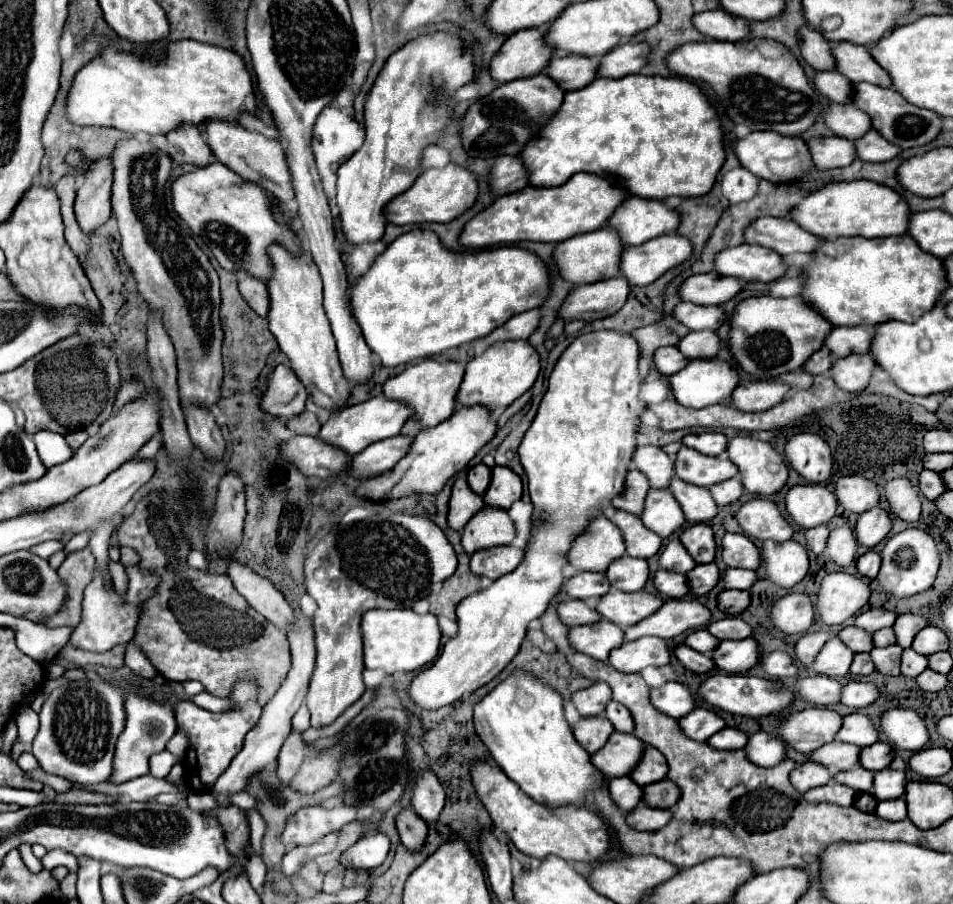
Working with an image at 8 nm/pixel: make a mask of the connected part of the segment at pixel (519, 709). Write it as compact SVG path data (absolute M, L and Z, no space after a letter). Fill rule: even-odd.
M516 671L488 693L474 707L474 725L498 767L504 769L528 797L540 805L548 805L548 809L560 809L562 805L578 807L588 791L596 791L602 785L590 753L574 741L572 729L564 719L562 697L528 673Z

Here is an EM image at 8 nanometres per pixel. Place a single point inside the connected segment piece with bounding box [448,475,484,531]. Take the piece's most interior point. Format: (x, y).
(464, 502)

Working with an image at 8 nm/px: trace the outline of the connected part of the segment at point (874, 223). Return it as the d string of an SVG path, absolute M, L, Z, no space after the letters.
M842 181L842 183L828 183L824 189L810 193L804 201L800 201L792 215L800 227L808 229L810 233L826 239L836 237L890 237L890 235L904 235L906 221L910 219L910 207L904 197L900 197L894 189L874 183L874 181Z

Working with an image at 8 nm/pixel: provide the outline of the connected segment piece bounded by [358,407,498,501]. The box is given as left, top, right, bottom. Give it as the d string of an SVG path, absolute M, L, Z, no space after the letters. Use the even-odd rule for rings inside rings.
M458 409L450 419L442 421L436 427L422 429L412 443L410 453L398 461L398 465L386 475L374 477L372 481L364 481L358 485L358 495L370 501L396 499L410 493L438 493L444 483L464 469L468 461L496 435L498 425L492 419L490 409Z

